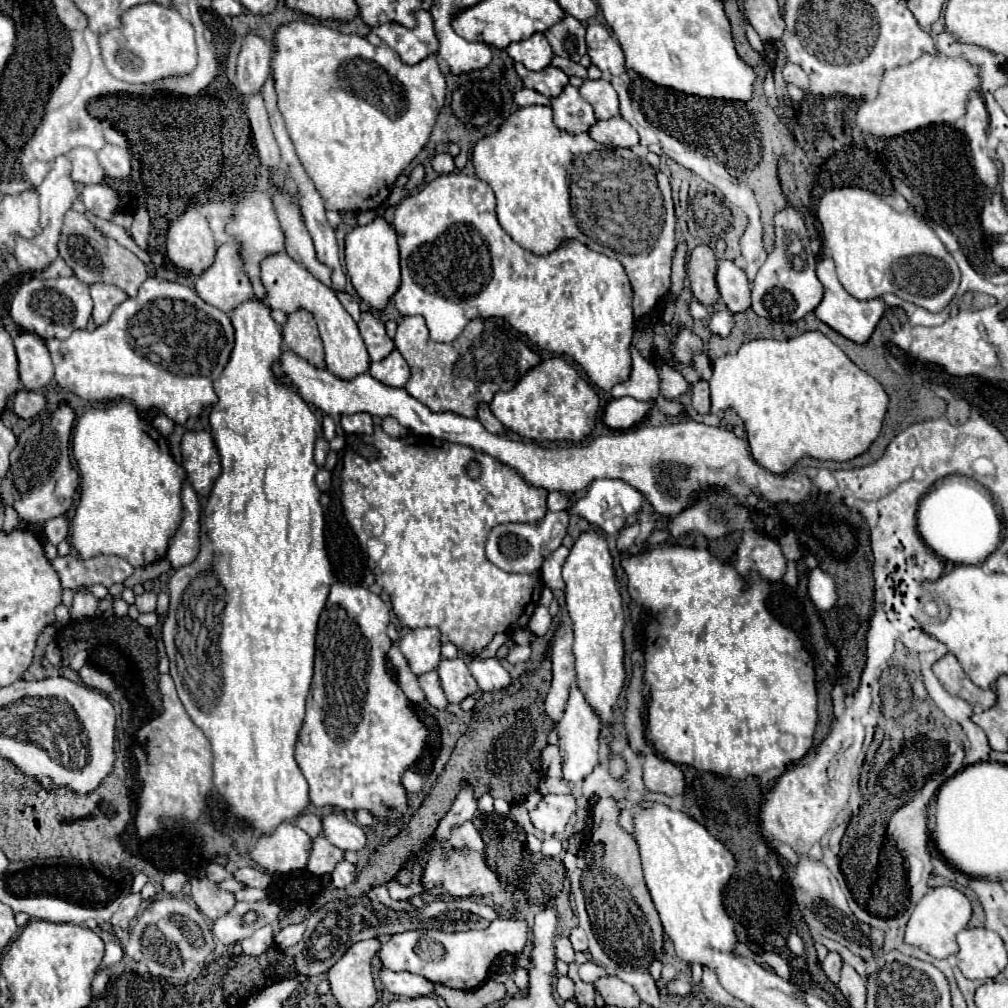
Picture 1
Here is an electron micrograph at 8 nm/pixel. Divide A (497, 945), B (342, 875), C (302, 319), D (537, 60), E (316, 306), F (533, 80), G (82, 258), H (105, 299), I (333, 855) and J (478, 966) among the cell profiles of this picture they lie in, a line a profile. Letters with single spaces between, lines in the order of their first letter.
A J
B
C
D
E
F
G
H
I

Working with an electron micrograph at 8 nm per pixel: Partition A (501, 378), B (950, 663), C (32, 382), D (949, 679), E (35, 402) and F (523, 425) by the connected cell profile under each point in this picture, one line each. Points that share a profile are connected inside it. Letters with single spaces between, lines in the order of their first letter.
A
B D
C
E
F

